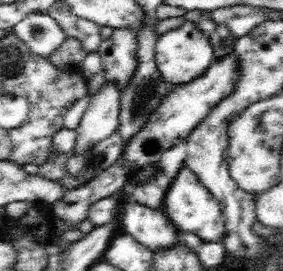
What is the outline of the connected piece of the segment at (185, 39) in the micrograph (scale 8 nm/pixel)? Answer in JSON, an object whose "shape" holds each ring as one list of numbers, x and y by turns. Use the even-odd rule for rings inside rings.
{"shape":[[188,22,180,29,157,36,155,46,156,66,162,81,174,86,182,86,206,74,214,59,214,49,210,40]]}

